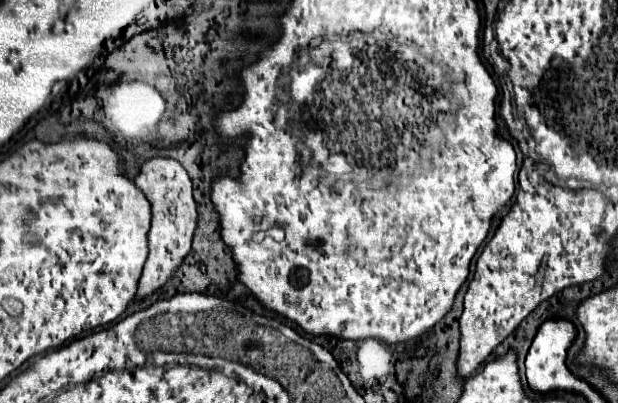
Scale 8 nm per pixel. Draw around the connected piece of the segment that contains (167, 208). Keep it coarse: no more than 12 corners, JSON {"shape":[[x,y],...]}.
{"shape":[[152,158],[136,186],[152,208],[138,298],[190,252],[192,182],[178,160]]}

